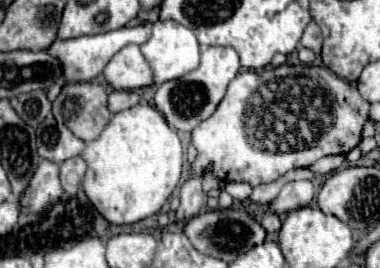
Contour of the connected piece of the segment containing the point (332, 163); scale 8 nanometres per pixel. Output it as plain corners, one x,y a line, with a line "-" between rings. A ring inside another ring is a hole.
329,155
329,157
323,157
323,159
315,161
315,163
311,163
307,169
311,169
315,175
323,175
323,173
339,169
341,165
345,165
345,157
343,155

